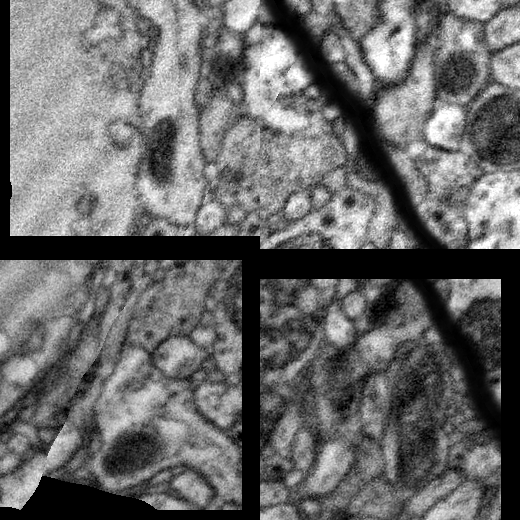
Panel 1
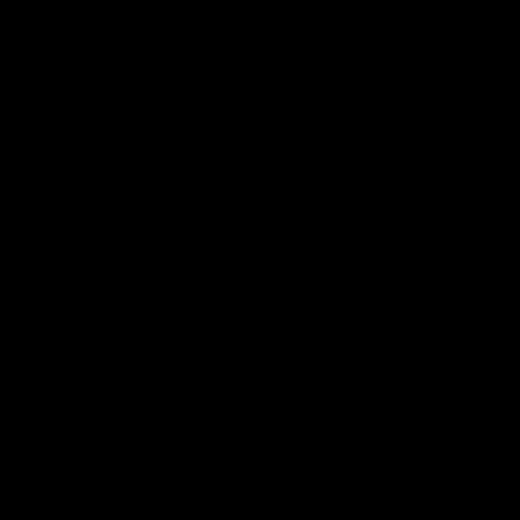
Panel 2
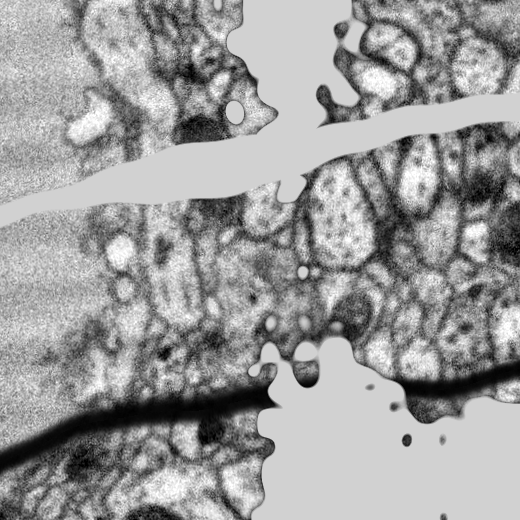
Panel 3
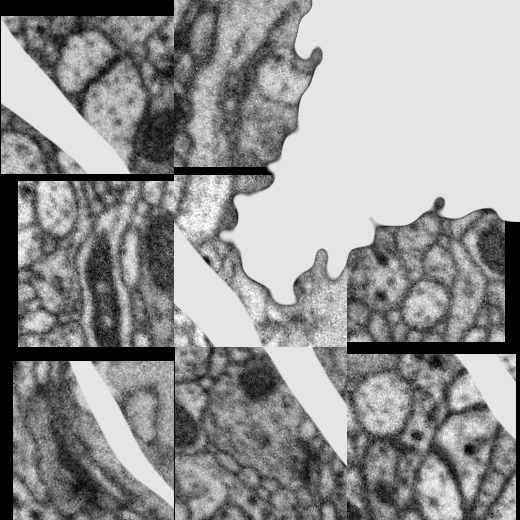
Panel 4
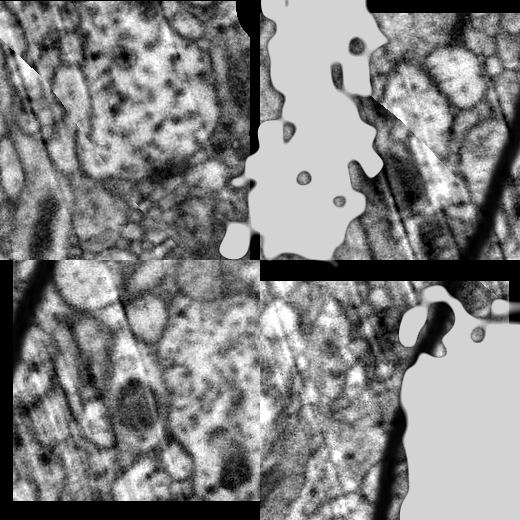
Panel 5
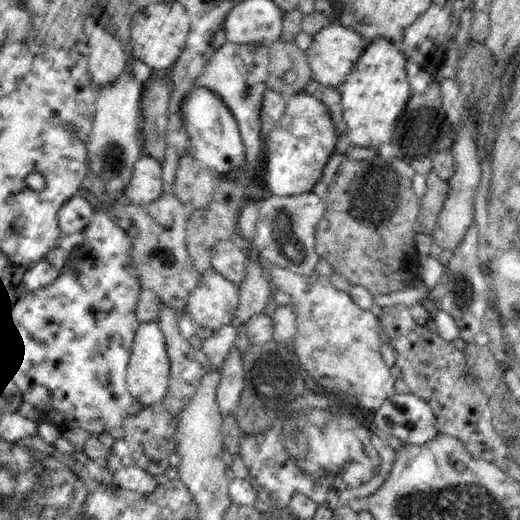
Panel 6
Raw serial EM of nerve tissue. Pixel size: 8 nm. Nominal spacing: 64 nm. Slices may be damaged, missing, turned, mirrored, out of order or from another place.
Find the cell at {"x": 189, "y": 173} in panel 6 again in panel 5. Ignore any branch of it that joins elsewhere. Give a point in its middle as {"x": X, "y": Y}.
{"x": 51, "y": 422}

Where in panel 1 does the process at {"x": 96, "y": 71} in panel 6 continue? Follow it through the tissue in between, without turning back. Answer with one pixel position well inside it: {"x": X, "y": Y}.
{"x": 512, "y": 67}

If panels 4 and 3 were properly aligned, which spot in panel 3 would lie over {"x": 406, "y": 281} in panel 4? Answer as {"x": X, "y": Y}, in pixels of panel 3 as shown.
{"x": 438, "y": 340}

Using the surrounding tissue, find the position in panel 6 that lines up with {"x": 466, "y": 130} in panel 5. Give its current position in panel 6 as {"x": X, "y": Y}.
{"x": 327, "y": 107}

